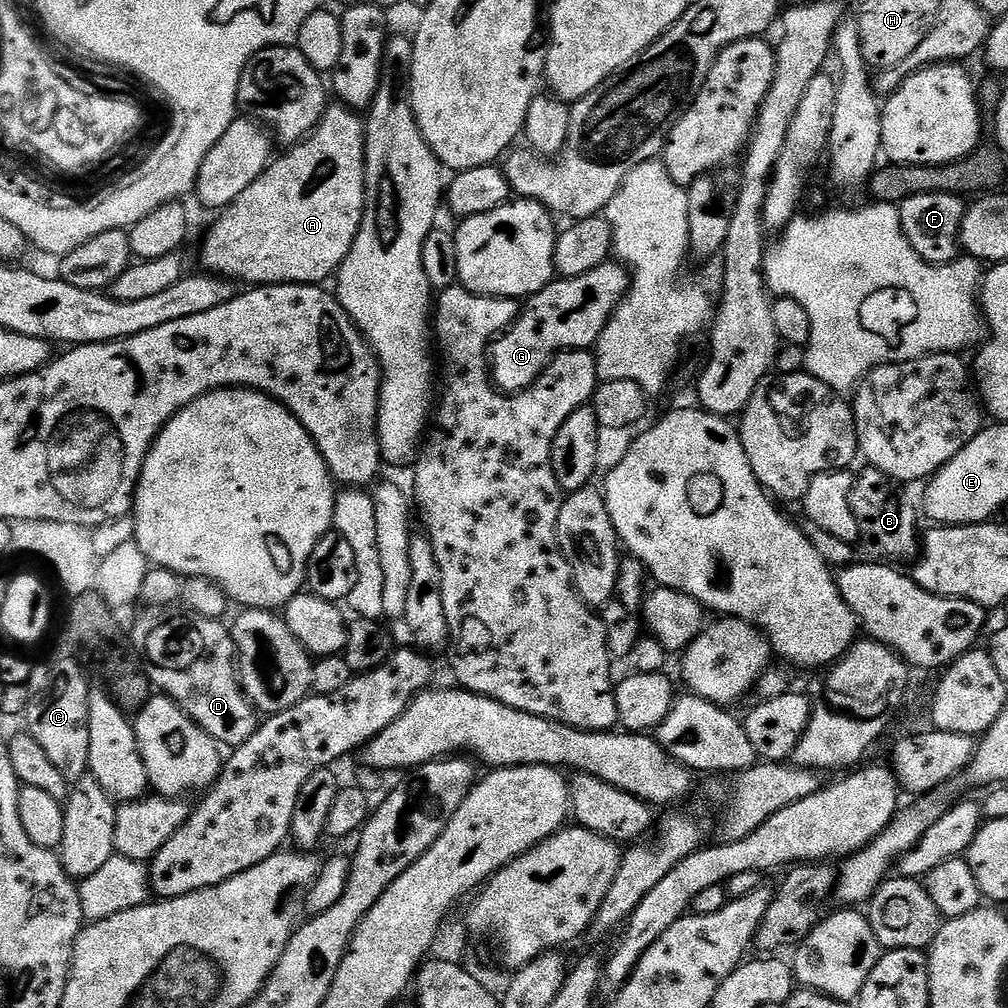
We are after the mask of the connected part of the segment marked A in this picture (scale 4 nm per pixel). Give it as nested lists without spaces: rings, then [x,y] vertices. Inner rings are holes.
[[[339,102],[325,108],[320,125],[307,140],[289,147],[285,156],[277,155],[267,170],[217,215],[220,217],[205,234],[204,245],[200,248],[200,264],[205,273],[223,276],[241,285],[244,283],[244,286],[320,286],[327,276],[328,279],[335,277],[340,263],[346,254],[350,254],[350,246],[354,246],[354,238],[364,217],[364,204],[368,200],[364,173],[366,124],[356,116],[359,115],[353,109]]]

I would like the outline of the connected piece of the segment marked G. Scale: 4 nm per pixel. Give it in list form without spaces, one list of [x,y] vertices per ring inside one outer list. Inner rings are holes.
[[[605,262],[578,277],[553,279],[542,291],[527,297],[523,301],[520,315],[491,345],[490,371],[493,384],[505,394],[523,392],[548,369],[549,362],[556,357],[557,352],[591,349],[612,315],[616,313],[617,306],[628,295],[629,283],[630,273],[625,265],[619,262]]]

